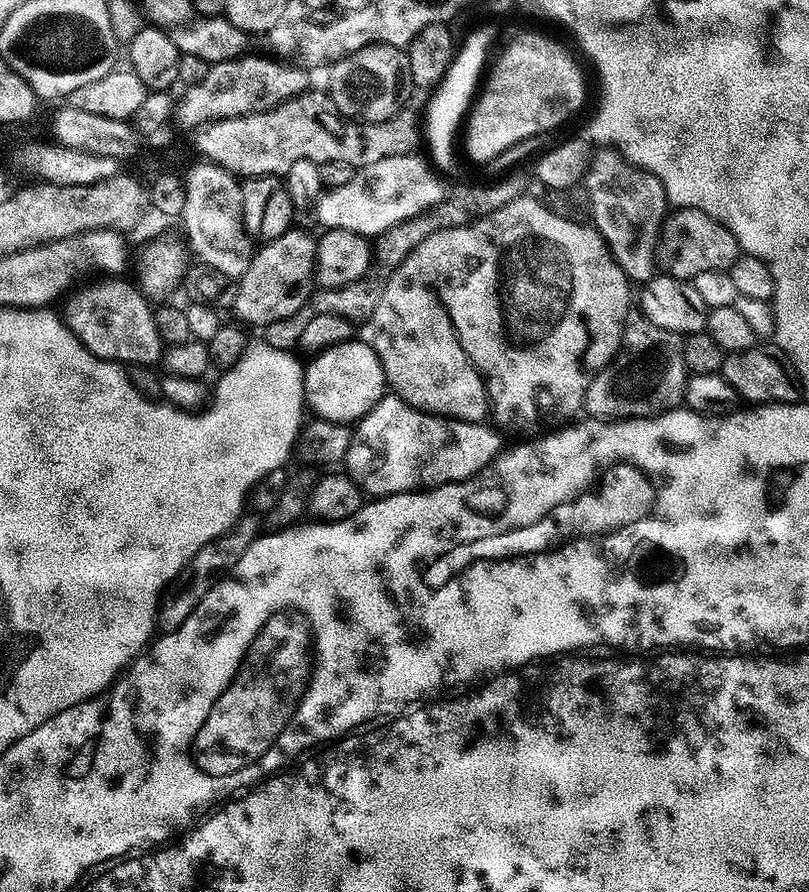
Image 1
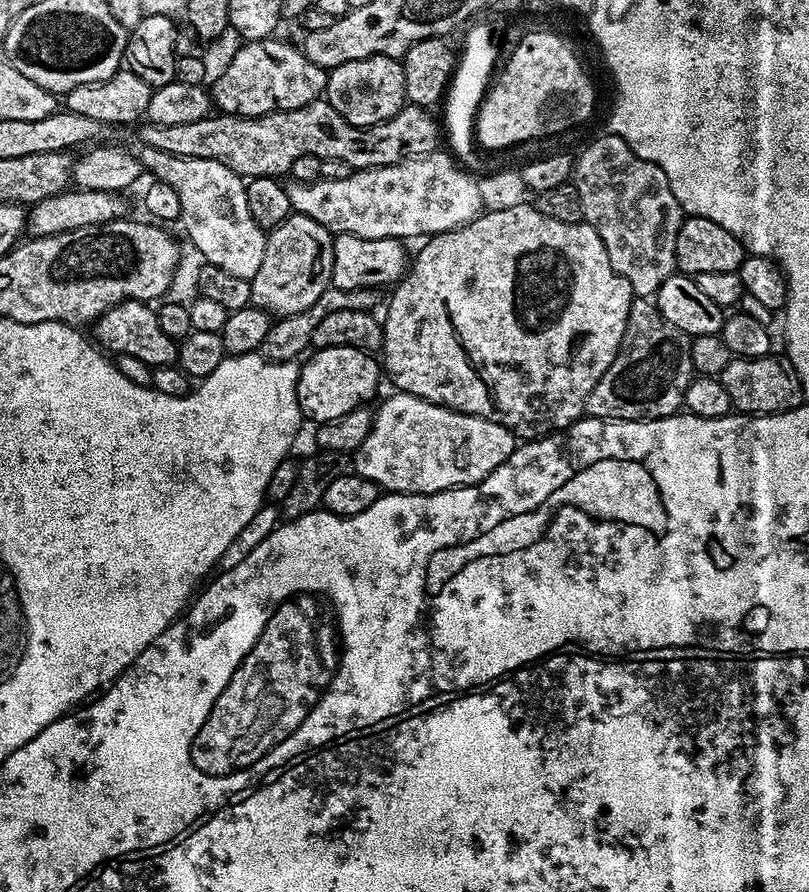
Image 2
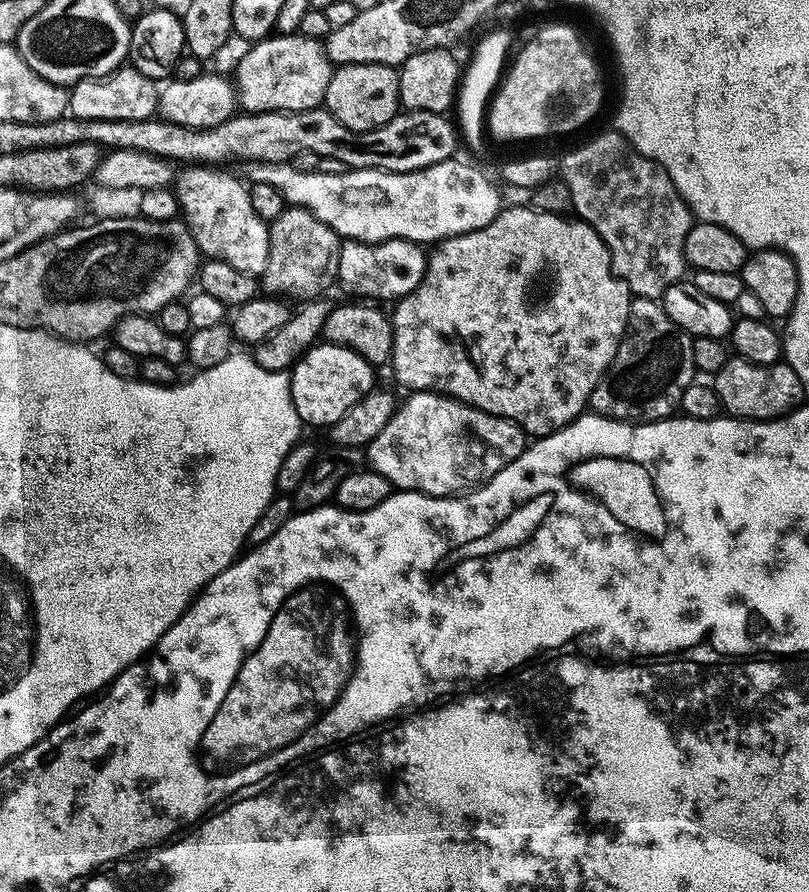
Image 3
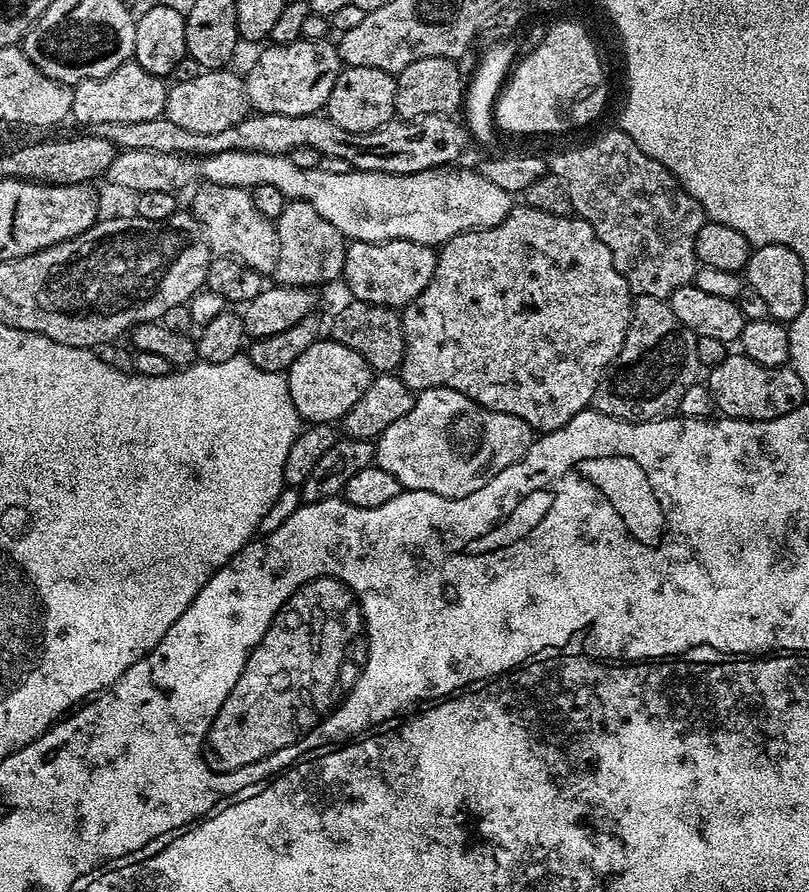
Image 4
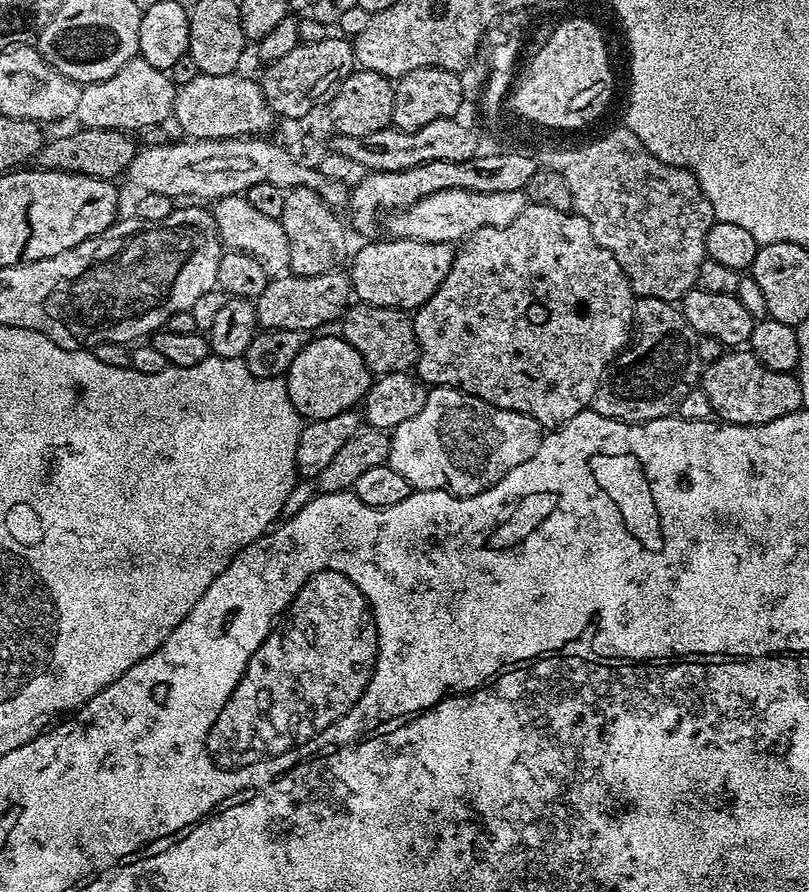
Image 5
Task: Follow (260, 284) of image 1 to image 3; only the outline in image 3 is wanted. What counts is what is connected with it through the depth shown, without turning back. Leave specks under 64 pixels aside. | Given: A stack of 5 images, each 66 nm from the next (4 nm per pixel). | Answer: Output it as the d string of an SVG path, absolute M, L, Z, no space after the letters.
M288 206L282 214L278 214L276 220L268 224L268 237L270 258L266 258L262 288L269 297L283 298L288 302L307 302L323 297L324 291L337 283L342 237L326 226L326 222L318 222L318 218L314 218L314 214L305 208Z

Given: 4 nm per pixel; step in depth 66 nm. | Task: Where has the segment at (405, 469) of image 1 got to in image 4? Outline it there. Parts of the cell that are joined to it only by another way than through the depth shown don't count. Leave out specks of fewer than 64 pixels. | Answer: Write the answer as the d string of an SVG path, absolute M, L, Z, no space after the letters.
M428 388L416 396L410 412L398 418L398 422L386 426L384 433L375 441L375 463L382 470L394 474L401 489L409 492L433 492L457 500L474 494L474 490L482 490L486 482L502 474L502 470L514 466L514 462L528 453L533 439L533 428L522 422L522 418L514 418L514 414L502 414L498 410L484 408L478 402L466 398L466 394L458 394L458 390Z

